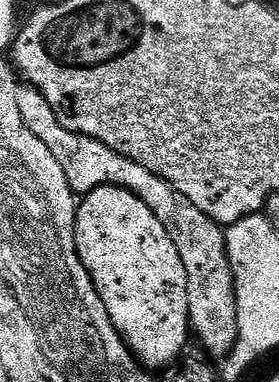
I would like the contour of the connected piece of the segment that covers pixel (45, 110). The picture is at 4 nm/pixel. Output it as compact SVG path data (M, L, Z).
M20 88L18 111L22 111L22 120L26 122L26 127L30 127L30 131L34 131L34 135L38 139L42 139L42 143L46 143L46 147L50 147L50 155L54 155L54 159L58 159L62 171L66 171L66 179L70 183L73 193L83 195L103 185L117 185L120 189L129 189L131 193L138 195L142 199L142 203L146 203L146 207L150 207L150 211L154 211L154 215L158 215L158 219L162 219L162 227L166 227L170 239L174 239L174 247L178 247L178 255L182 255L182 263L186 267L188 276L188 287L189 290L192 290L188 295L188 323L191 332L194 334L195 340L197 337L210 352L220 353L219 355L227 354L236 342L236 294L232 280L232 268L228 262L228 251L224 246L225 230L222 226L214 219L207 217L202 211L198 211L198 207L194 207L194 203L190 203L190 199L186 199L186 195L177 193L170 183L166 183L158 175L154 175L154 171L146 171L146 167L142 167L142 163L134 163L134 159L130 159L126 155L118 155L118 151L106 147L100 141L95 141L92 137L84 137L81 133L75 133L62 127L62 123L58 123L58 115L54 115L50 103L37 89Z

